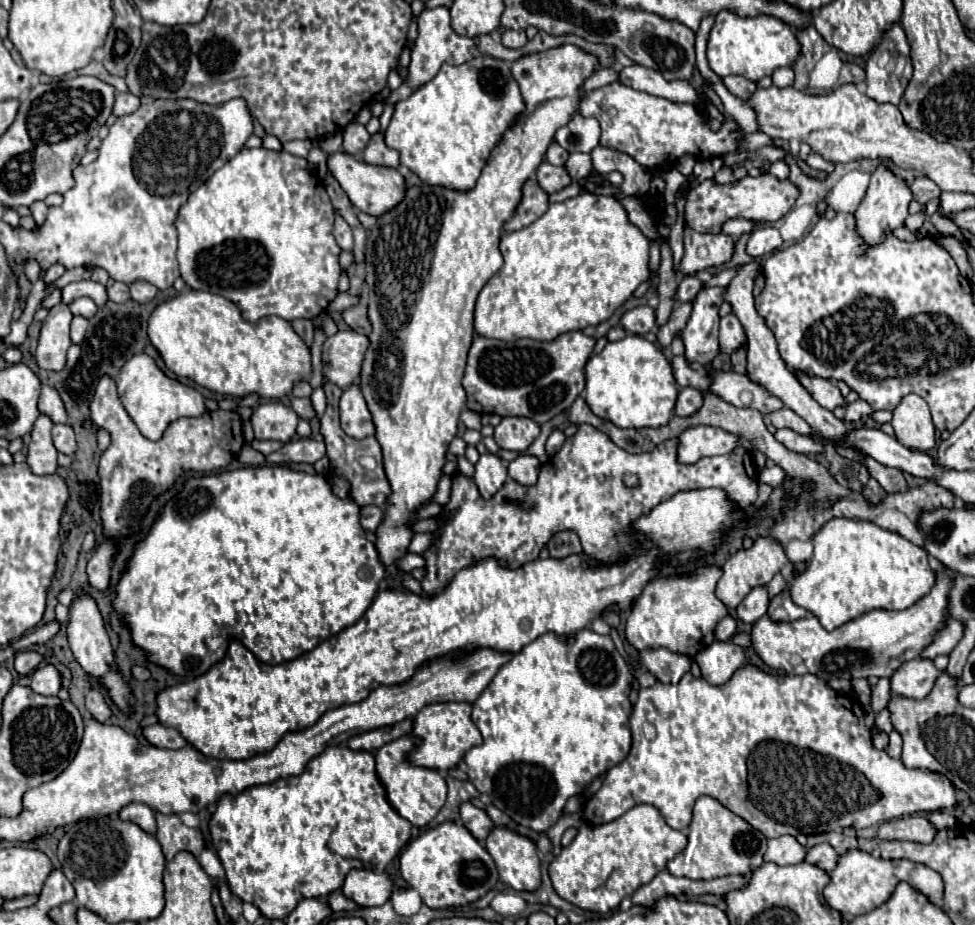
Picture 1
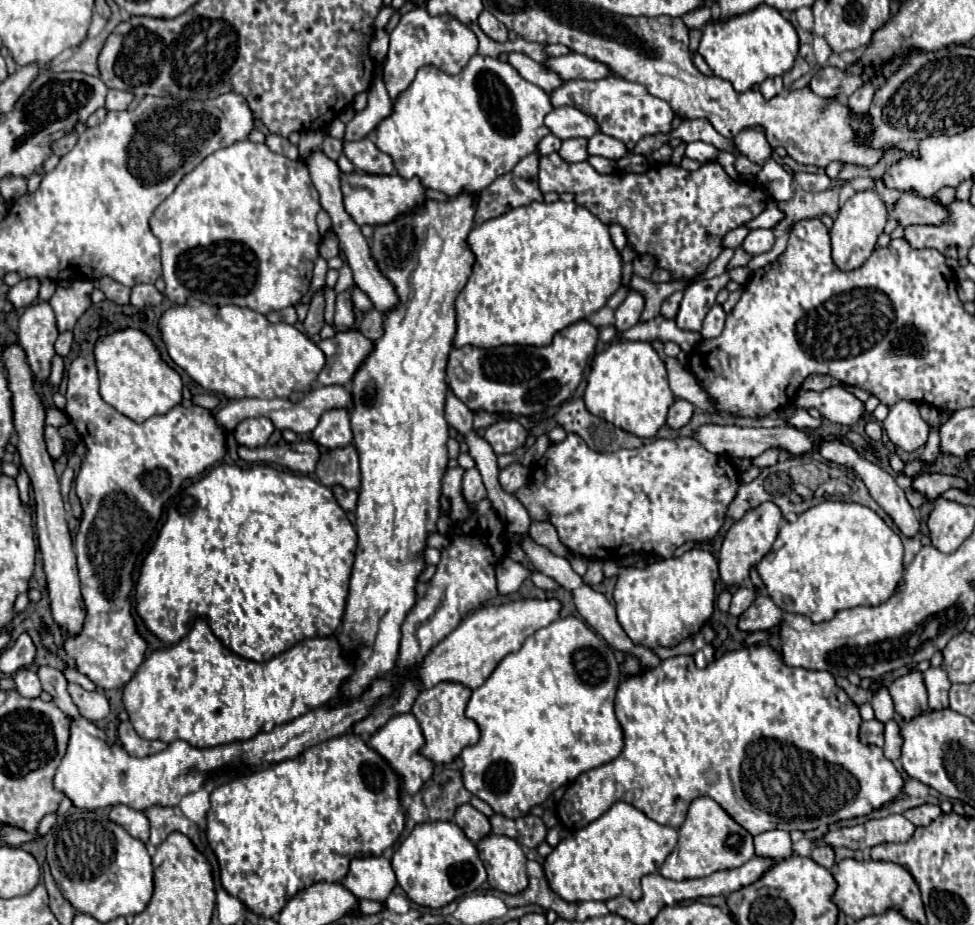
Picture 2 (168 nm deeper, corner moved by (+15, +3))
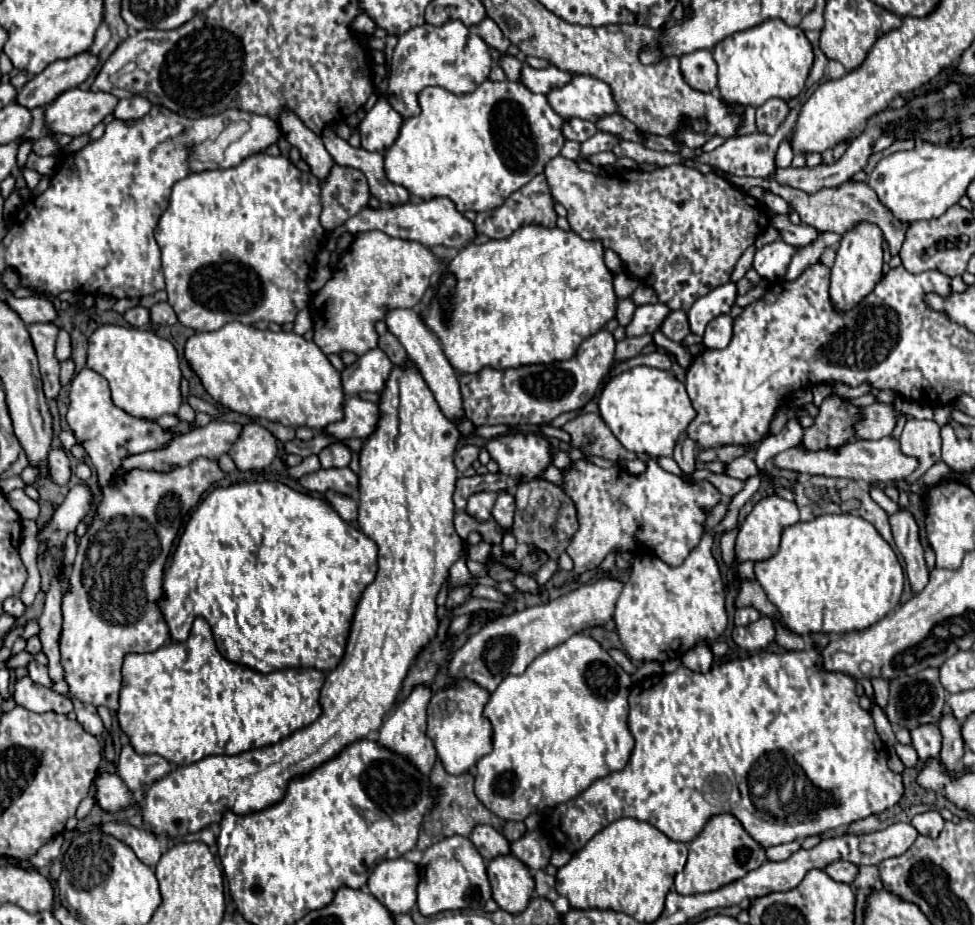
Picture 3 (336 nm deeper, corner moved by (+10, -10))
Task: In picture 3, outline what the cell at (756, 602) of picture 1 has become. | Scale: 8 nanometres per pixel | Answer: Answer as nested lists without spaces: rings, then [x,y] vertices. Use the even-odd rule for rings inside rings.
[[[745,606],[745,608],[739,608],[735,612],[735,626],[745,626],[745,624],[751,624],[751,622],[755,622],[759,618],[761,618],[759,610],[755,610],[753,606]]]

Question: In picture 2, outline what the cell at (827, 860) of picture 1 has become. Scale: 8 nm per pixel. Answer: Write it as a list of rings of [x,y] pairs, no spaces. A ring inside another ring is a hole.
[[[816,847],[816,849],[812,851],[812,859],[814,859],[818,865],[826,867],[826,869],[832,869],[832,867],[836,865],[836,861],[834,861],[834,849],[832,849],[832,847]]]

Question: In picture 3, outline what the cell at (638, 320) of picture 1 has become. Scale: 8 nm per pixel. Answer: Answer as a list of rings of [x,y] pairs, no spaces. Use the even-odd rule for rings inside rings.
[[[643,304],[637,306],[633,320],[627,324],[625,328],[625,336],[641,336],[647,332],[655,332],[659,330],[661,322],[665,320],[665,316],[669,314],[669,308],[665,304]]]

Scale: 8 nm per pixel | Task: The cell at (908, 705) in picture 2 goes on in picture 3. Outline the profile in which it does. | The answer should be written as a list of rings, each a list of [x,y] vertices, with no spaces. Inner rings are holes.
[[[925,724],[917,726],[917,730],[911,730],[911,746],[917,750],[919,760],[937,756],[941,750],[941,732],[937,724]]]

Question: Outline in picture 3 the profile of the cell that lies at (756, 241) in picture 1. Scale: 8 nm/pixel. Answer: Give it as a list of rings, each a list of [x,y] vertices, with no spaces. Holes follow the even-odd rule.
[[[775,240],[755,252],[753,268],[757,270],[759,276],[767,280],[779,280],[785,276],[793,252],[795,252],[793,246],[785,244],[783,240]]]

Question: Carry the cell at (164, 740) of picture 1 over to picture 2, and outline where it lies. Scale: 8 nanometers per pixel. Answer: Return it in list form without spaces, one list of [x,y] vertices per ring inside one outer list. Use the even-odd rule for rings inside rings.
[[[130,721],[120,723],[120,727],[118,727],[118,739],[120,739],[122,749],[128,755],[132,755],[132,757],[148,757],[148,755],[154,755],[154,753],[164,751],[168,747],[162,741],[148,741],[148,739],[138,737],[138,733],[134,731]]]

